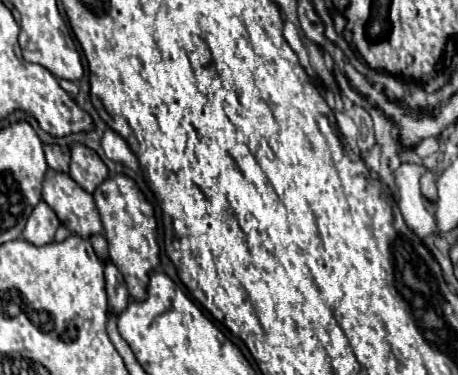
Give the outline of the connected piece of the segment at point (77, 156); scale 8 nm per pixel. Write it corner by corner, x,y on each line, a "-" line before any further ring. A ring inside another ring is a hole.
80,144
72,146
72,162
70,162
70,178
84,188
88,194
94,194
94,190
108,178
108,168
100,160
100,156

